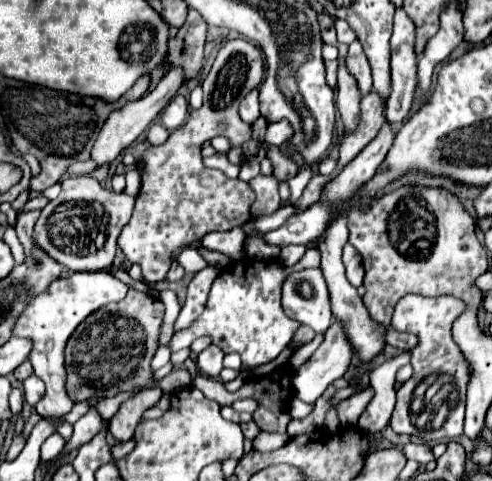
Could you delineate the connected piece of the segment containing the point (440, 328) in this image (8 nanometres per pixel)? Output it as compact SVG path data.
M452 295L402 297L392 313L392 329L400 333L414 333L418 345L410 349L410 363L414 367L412 377L398 389L398 401L390 419L390 427L400 435L418 437L426 443L456 439L462 435L466 387L470 383L472 367L462 355L462 349L454 343L452 325L466 311L466 303Z

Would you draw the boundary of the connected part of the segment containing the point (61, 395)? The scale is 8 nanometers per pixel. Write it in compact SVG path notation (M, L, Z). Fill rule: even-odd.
M72 273L70 277L60 277L58 281L50 283L50 287L36 295L24 313L18 317L14 335L22 335L32 339L34 347L28 361L34 367L34 375L46 383L46 395L42 401L36 403L36 413L42 417L62 417L72 409L72 401L66 395L66 369L64 369L64 347L72 331L96 309L112 303L122 301L128 287L116 279L112 273Z

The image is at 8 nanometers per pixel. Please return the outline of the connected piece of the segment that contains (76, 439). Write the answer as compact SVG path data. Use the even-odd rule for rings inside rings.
M90 407L90 411L74 423L74 435L66 443L64 451L70 453L70 451L78 449L80 445L84 445L86 441L90 441L90 437L94 437L102 429L102 425L104 425L104 419L98 415L98 411L94 407Z

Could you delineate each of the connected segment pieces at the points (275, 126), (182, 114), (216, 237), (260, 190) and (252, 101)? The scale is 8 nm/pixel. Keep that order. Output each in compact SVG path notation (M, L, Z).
M278 121L278 123L270 123L268 125L268 131L266 131L266 143L268 145L276 145L280 147L286 137L290 137L290 123L288 121Z
M174 97L170 101L170 105L162 113L162 125L168 131L172 131L172 129L180 127L186 121L186 115L188 115L188 103L186 103L186 99L184 97Z
M234 227L230 231L224 231L224 233L210 233L202 239L202 247L210 249L210 251L220 251L222 255L226 255L230 261L240 261L246 257L246 251L244 251L244 239L246 239L246 233L242 227Z
M258 175L254 179L250 179L250 187L256 193L256 205L252 207L252 213L258 215L270 215L272 211L278 209L280 205L280 195L278 195L278 181L276 177L264 177Z
M252 91L244 97L244 101L240 105L240 117L242 117L242 121L246 121L250 125L258 119L258 115L260 115L260 111L258 111L258 91Z

